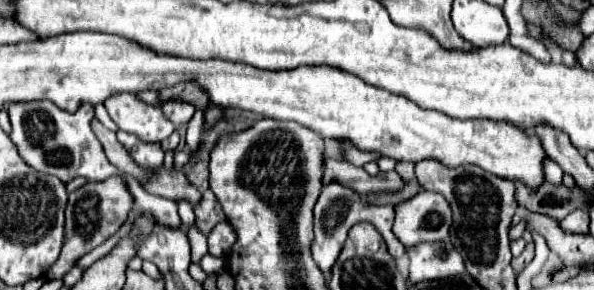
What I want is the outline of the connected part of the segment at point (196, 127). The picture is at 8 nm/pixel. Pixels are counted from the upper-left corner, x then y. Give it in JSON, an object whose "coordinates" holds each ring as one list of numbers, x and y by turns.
{"coordinates":[[196,110,193,118,191,118,191,120,188,122,186,133,186,144,191,155,194,155,198,150,203,125,202,123,203,111]]}

